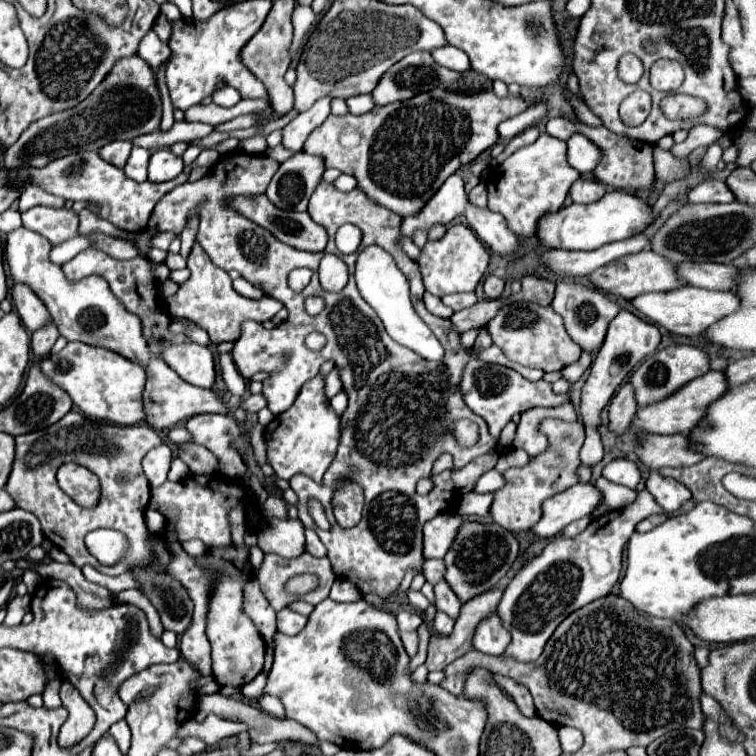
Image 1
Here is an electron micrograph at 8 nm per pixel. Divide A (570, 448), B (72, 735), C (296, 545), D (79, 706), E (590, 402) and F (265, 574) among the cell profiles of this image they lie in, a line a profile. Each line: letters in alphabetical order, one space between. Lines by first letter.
A
B D
C
E
F

